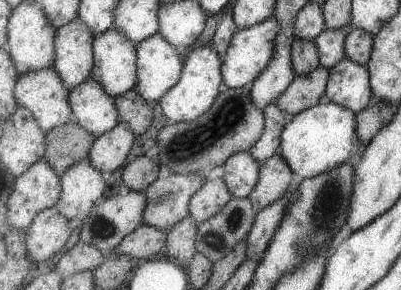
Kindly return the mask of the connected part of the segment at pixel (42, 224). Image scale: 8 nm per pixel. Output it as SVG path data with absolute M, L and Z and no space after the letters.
M56 205L53 208L41 211L27 229L27 255L32 258L34 263L43 265L46 259L54 257L56 253L60 253L64 249L64 245L68 243L68 239L72 237L72 227L70 221Z

